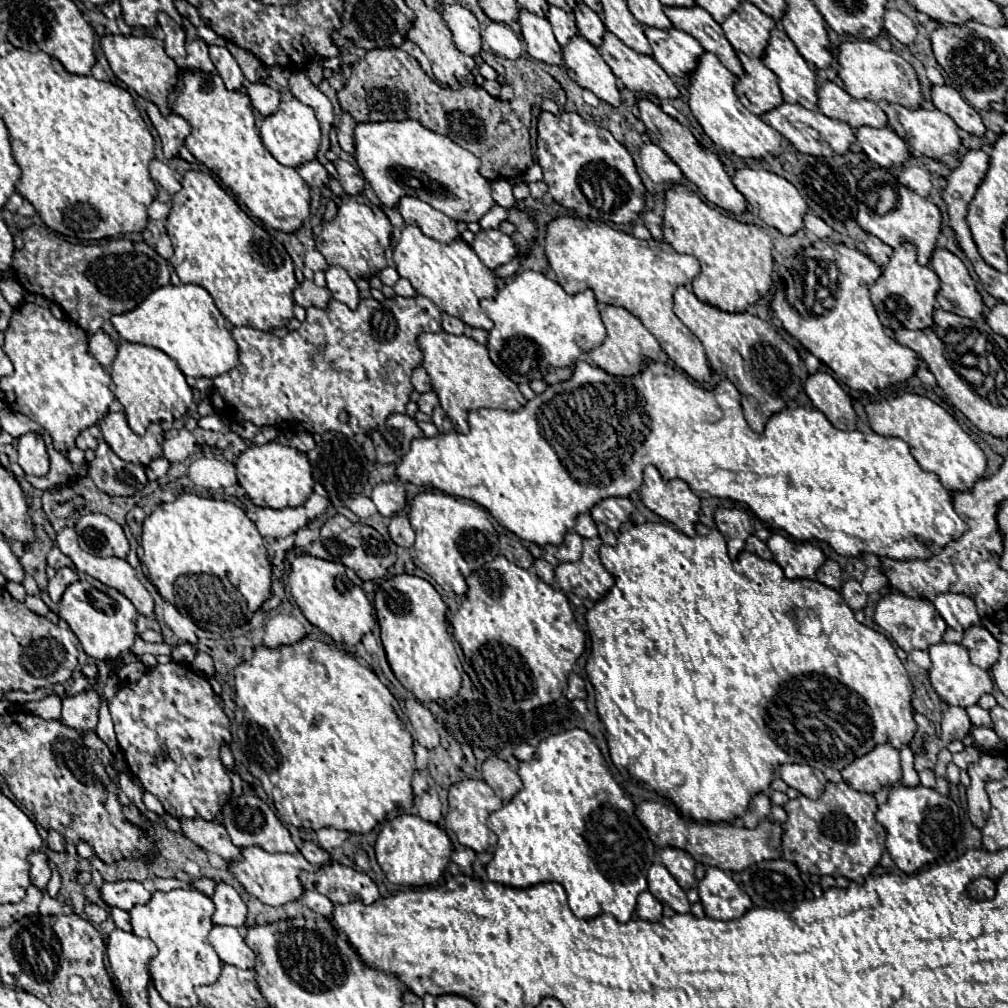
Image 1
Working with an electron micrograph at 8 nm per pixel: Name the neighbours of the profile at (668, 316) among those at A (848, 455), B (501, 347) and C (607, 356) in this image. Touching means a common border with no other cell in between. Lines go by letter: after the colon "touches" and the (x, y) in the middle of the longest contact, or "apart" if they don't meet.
A: touches (686, 375)
B: touches (578, 292)
C: touches (637, 318)

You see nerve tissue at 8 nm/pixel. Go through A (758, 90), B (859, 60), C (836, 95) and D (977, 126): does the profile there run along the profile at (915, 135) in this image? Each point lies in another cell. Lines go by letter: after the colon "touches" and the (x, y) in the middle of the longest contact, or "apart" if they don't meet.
A: apart
B: touches (901, 104)
C: touches (885, 113)
D: touches (946, 114)

